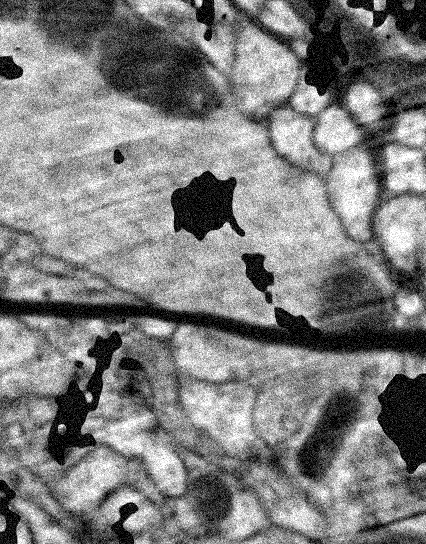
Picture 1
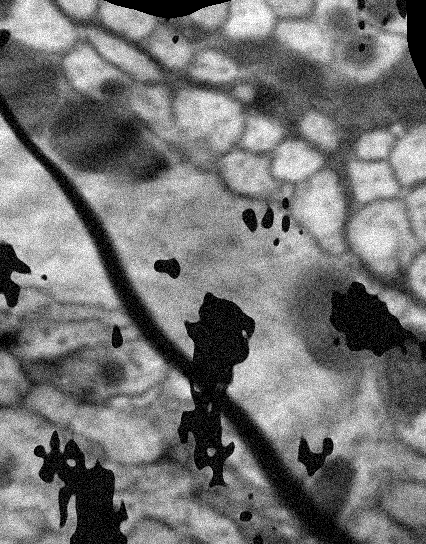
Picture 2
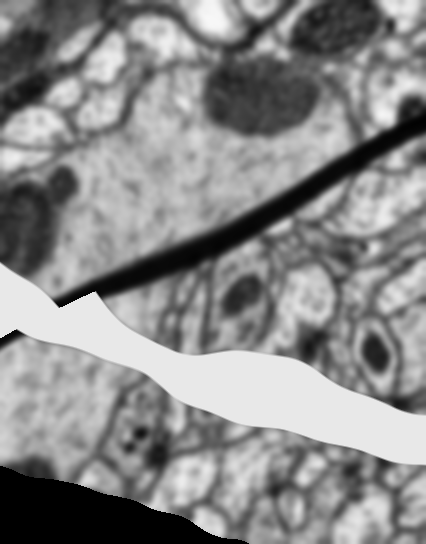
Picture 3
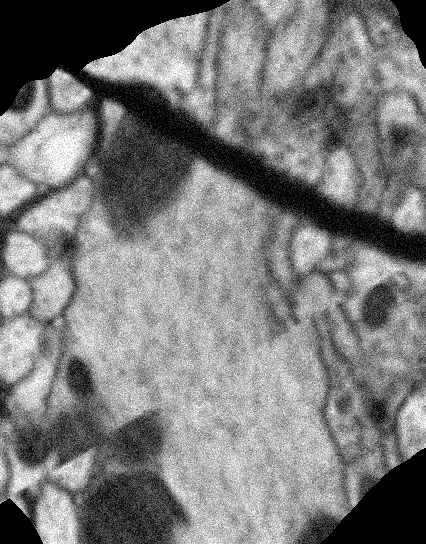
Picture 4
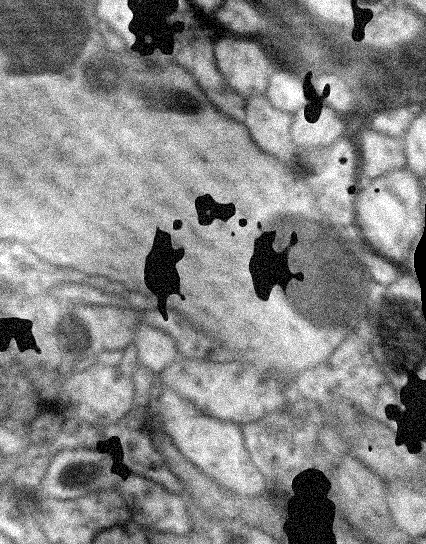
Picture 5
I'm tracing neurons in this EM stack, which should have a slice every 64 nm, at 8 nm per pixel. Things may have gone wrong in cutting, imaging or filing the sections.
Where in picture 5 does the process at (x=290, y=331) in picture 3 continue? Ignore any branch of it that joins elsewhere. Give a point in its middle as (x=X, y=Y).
(x=102, y=394)

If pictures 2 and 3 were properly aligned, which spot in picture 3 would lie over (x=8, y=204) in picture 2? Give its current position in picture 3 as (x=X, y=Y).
(x=21, y=399)

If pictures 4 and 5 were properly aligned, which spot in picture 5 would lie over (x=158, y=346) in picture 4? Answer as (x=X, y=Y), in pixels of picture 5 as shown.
(x=164, y=185)

